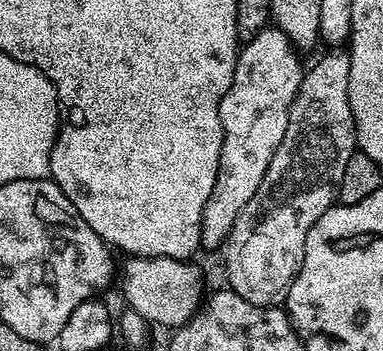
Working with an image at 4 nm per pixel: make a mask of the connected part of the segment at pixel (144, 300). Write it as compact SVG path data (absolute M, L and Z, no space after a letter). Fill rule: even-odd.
M129 256L126 261L124 303L134 308L150 325L162 324L168 330L176 330L202 311L205 284L193 262L166 256Z

